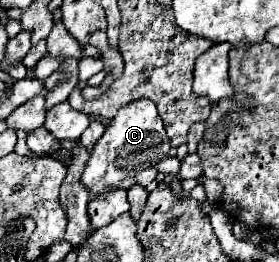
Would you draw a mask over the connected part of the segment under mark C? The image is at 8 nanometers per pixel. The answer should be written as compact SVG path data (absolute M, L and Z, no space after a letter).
M151 100L131 102L117 112L105 134L91 148L89 162L85 164L85 170L81 174L81 186L85 186L93 196L113 192L125 178L133 178L137 172L157 166L163 158L169 156L169 150L171 140L163 128L163 120L155 104Z

